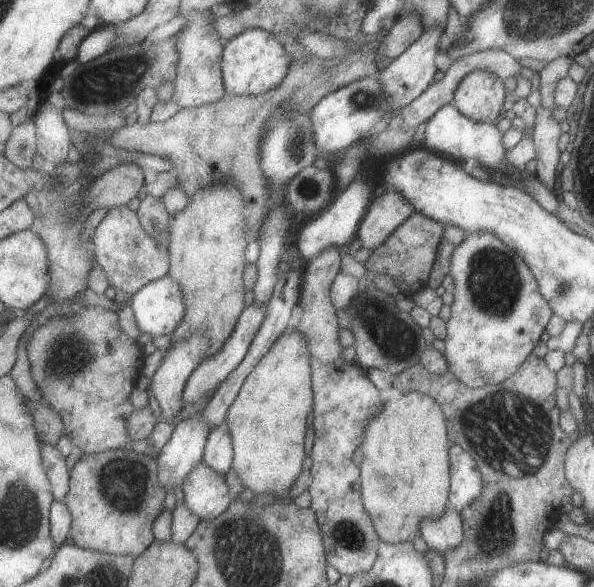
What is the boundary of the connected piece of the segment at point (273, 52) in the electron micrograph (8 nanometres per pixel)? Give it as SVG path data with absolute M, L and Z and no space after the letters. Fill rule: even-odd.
M250 28L226 43L223 70L230 95L261 96L277 90L288 77L295 57L278 41L275 32Z

